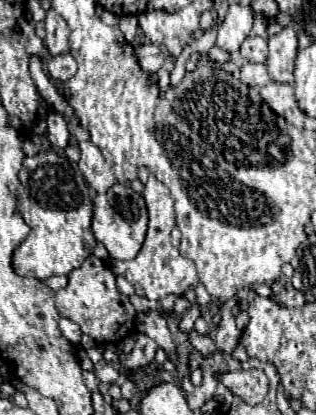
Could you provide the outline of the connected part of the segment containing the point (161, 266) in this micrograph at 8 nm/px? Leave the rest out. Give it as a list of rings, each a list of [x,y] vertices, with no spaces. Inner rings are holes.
[[[149,175],[145,189],[143,189],[143,199],[145,199],[147,213],[149,213],[149,229],[147,229],[145,243],[135,259],[131,259],[131,261],[111,259],[109,267],[115,275],[125,277],[135,287],[137,295],[147,297],[151,301],[163,299],[169,293],[183,295],[189,287],[195,287],[199,283],[199,279],[197,279],[195,263],[189,259],[183,259],[169,241],[169,235],[175,227],[175,211],[173,211],[173,199],[169,195],[169,189],[161,181],[157,181],[155,175]]]

